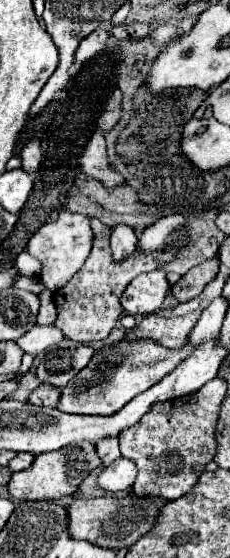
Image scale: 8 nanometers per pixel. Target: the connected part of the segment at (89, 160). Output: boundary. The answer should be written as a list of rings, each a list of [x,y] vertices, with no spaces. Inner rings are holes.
[[[93,132],[83,156],[81,156],[81,170],[107,186],[107,190],[113,190],[117,186],[125,184],[125,178],[117,172],[111,170],[111,164],[107,160],[107,150],[105,150],[105,138],[97,132]]]

